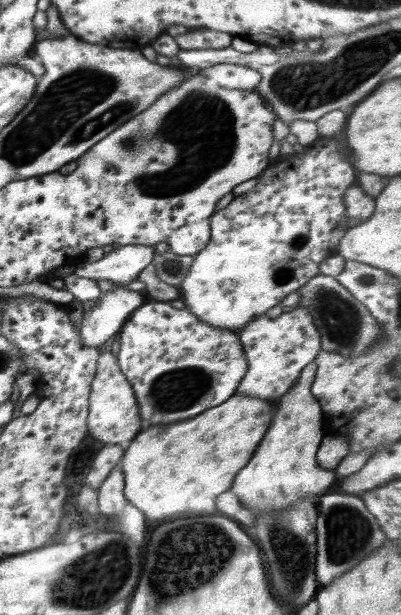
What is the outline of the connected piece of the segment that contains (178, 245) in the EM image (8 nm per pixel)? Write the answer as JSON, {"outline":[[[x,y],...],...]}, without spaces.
{"outline":[[[208,220],[197,221],[177,228],[169,236],[169,249],[177,255],[195,256],[205,248],[211,238]]]}

